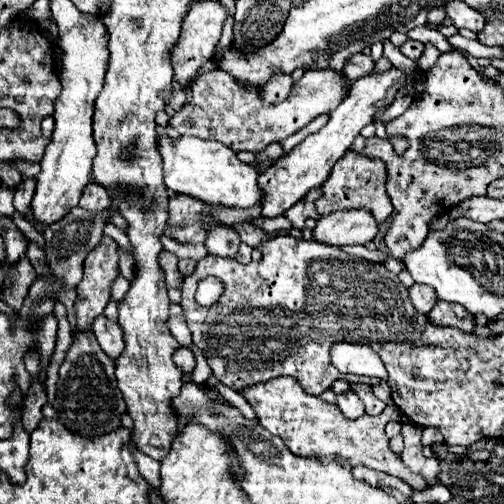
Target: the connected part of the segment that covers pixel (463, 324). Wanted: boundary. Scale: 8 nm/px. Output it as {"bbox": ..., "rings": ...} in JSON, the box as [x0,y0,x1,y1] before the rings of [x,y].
{"bbox":[428,302,474,332],"rings":[[[438,302],[432,312],[428,314],[430,322],[434,326],[450,326],[450,328],[460,328],[464,332],[474,330],[474,316],[464,310],[460,304],[448,304],[448,302]]]}

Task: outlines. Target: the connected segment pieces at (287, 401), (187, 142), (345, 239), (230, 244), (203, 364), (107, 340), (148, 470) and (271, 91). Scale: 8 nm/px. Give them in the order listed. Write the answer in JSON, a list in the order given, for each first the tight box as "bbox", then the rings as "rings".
[{"bbox":[242,376,428,492],"rings":[[[290,376],[272,378],[264,384],[246,388],[242,394],[248,400],[248,404],[254,408],[260,424],[270,434],[280,436],[286,448],[292,450],[292,454],[302,458],[316,458],[322,462],[336,460],[340,464],[350,464],[350,466],[364,464],[372,470],[398,476],[412,488],[412,492],[424,492],[428,488],[428,482],[424,480],[424,476],[416,476],[408,466],[402,464],[400,454],[390,450],[384,426],[386,422],[400,418],[400,412],[394,406],[386,406],[386,410],[380,416],[364,414],[356,420],[350,420],[340,412],[336,404],[324,402],[318,396],[310,396],[302,392],[300,384]]]},{"bbox":[158,136,262,208],"rings":[[[194,136],[158,138],[158,152],[164,164],[164,186],[176,194],[196,196],[208,204],[222,204],[234,208],[250,208],[262,198],[258,188],[258,172],[236,158],[236,152],[216,140],[200,140]]]},{"bbox":[314,208,378,244],"rings":[[[366,208],[340,210],[322,216],[314,228],[314,240],[322,244],[366,244],[378,234],[378,224]]]},{"bbox":[206,222,240,256],"rings":[[[214,222],[206,224],[208,228],[208,238],[206,238],[206,248],[214,256],[236,256],[236,250],[240,246],[240,238],[234,228],[218,226]]]},{"bbox":[190,344,213,384],"rings":[[[195,344],[190,346],[190,350],[194,353],[196,358],[196,366],[191,378],[196,383],[204,384],[213,372],[207,363],[203,351],[201,351]]]},{"bbox":[92,316,124,360],"rings":[[[98,316],[94,320],[92,328],[94,328],[94,334],[96,334],[102,350],[106,352],[106,356],[116,360],[116,356],[120,356],[120,352],[124,350],[124,340],[122,340],[120,326],[116,322],[110,322],[104,316]]]},{"bbox":[130,444,160,496],"rings":[[[130,444],[130,448],[132,448],[132,454],[134,454],[136,462],[138,462],[140,474],[148,480],[148,484],[150,484],[150,486],[154,488],[154,492],[160,496],[160,464],[158,464],[156,460],[144,456],[142,452],[138,452],[134,444]]]},{"bbox":[262,74,292,104],"rings":[[[276,74],[268,84],[262,88],[262,100],[264,104],[278,104],[280,100],[288,98],[288,92],[292,88],[292,78],[288,74]]]}]

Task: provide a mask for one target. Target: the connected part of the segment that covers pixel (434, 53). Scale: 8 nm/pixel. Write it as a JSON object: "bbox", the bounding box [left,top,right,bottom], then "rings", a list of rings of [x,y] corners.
{"bbox":[418,44,440,72],"rings":[[[426,44],[426,48],[424,48],[424,54],[422,54],[422,58],[418,60],[418,66],[420,66],[420,68],[426,72],[428,68],[432,68],[432,66],[436,64],[438,56],[440,56],[440,50],[438,50],[438,48],[434,48],[432,44]]]}

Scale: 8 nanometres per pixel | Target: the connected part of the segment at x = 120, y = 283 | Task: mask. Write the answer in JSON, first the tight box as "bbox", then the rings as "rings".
{"bbox":[112,276,130,302],"rings":[[[118,276],[118,280],[116,280],[114,286],[112,286],[112,298],[114,298],[116,302],[122,302],[124,296],[126,296],[126,292],[128,292],[128,288],[130,288],[130,284],[126,282],[126,278]]]}

